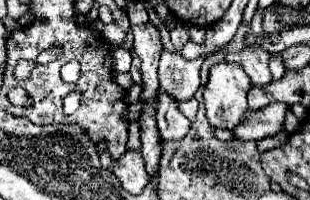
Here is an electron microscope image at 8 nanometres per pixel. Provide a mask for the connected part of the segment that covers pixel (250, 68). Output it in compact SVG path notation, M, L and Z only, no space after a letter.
M243 49L241 53L229 53L225 57L225 61L227 63L239 63L245 69L245 73L249 75L251 83L257 87L265 87L273 81L271 71L269 71L269 53L267 51Z

